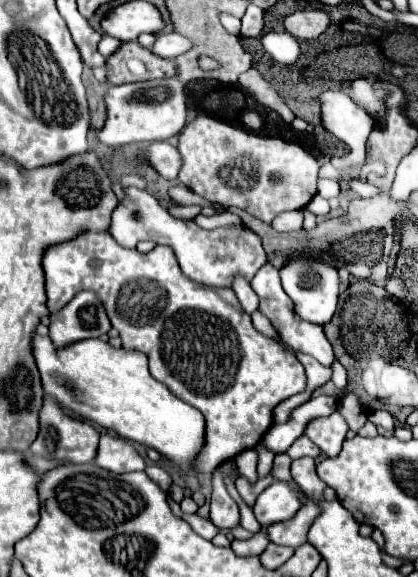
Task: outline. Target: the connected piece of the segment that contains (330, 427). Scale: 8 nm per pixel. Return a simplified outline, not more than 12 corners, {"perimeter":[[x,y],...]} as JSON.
{"perimeter":[[338,410],[310,420],[304,434],[328,458],[340,454],[348,424]]}

